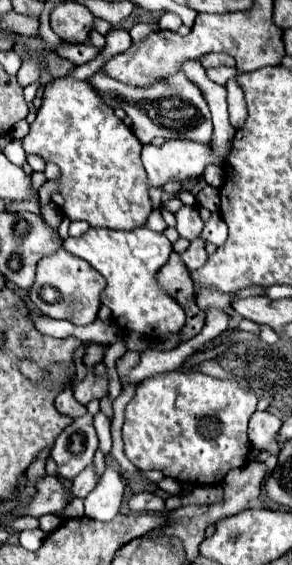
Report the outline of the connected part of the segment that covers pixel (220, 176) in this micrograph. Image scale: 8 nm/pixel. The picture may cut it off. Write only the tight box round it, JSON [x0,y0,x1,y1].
[204,165,224,189]

